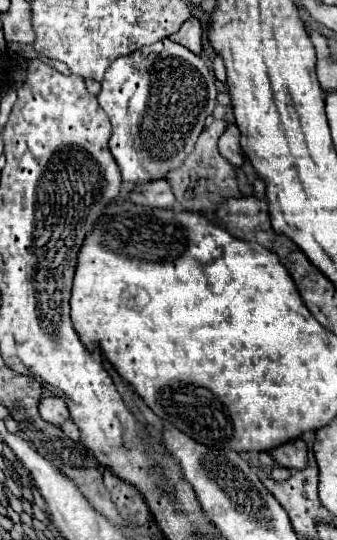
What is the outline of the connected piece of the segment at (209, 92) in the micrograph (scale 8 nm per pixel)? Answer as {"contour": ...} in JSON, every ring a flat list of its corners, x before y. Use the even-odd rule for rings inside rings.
{"contour":[[161,39,113,61,97,99,113,127,109,151,119,165,123,183,137,187,181,167,193,151,207,115,213,113,215,97,215,79,203,57,171,39]]}

